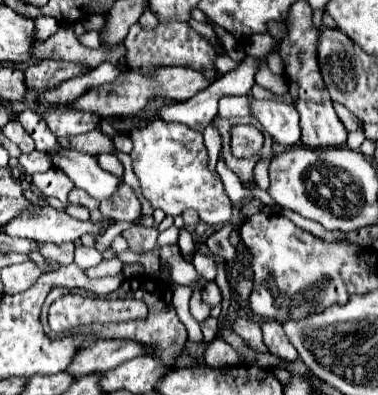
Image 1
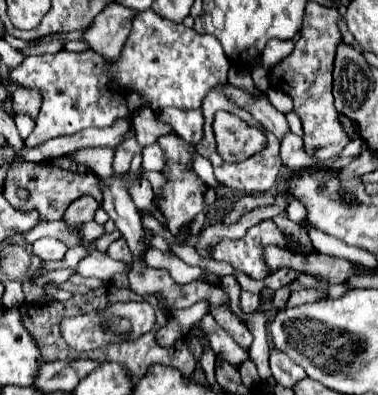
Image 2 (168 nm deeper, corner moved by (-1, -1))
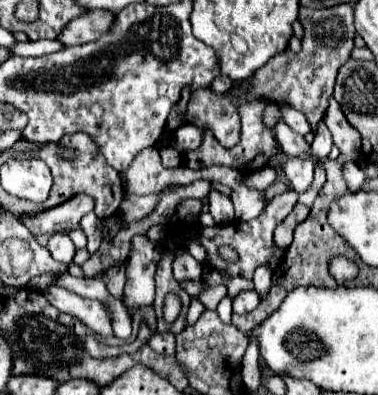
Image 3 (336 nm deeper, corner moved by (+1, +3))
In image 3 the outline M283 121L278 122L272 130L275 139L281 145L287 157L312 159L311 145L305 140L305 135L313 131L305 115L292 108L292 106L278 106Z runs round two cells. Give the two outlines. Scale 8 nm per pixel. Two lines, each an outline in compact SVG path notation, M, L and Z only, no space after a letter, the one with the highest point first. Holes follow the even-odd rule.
M279 105L278 107L281 109L280 112L283 115L283 121L293 132L305 137L306 134L313 131L303 113L293 109L292 106Z
M284 121L278 122L272 130L275 139L281 145L284 154L287 157L294 157L300 159L312 159L311 145L303 135L293 132Z

